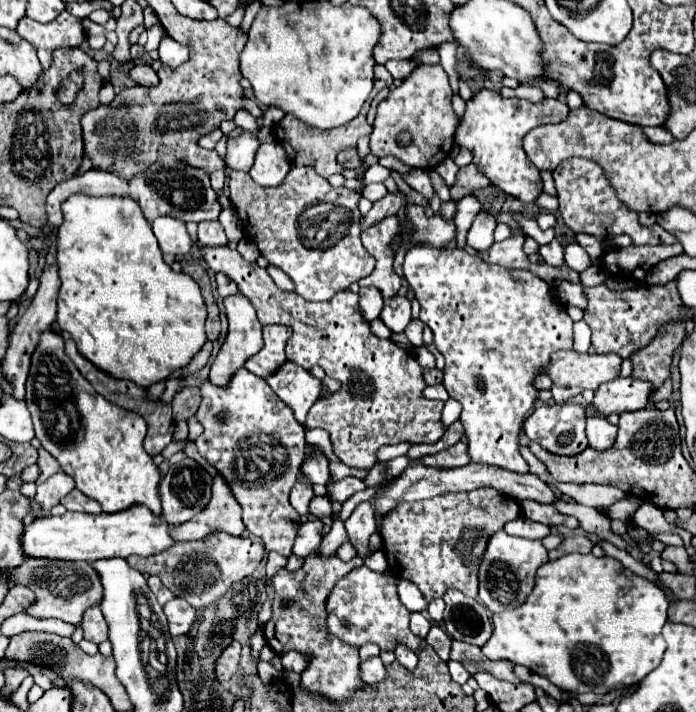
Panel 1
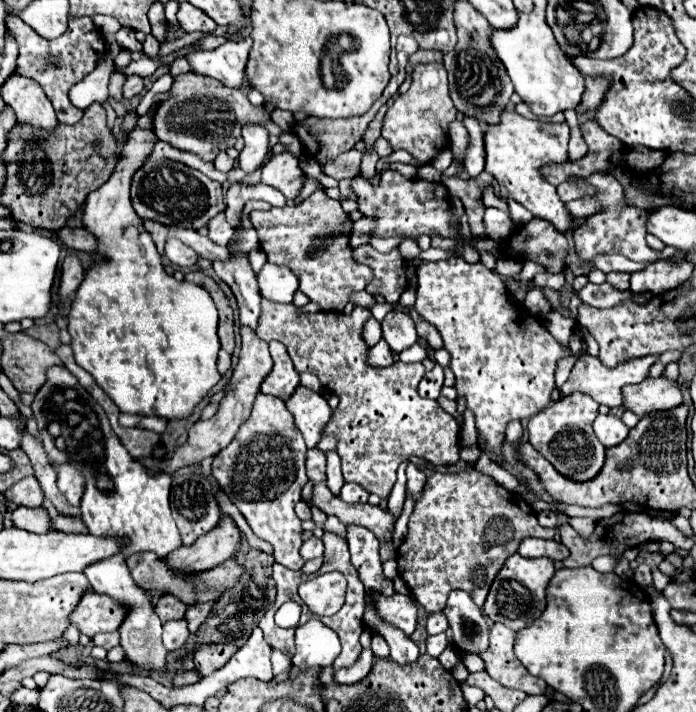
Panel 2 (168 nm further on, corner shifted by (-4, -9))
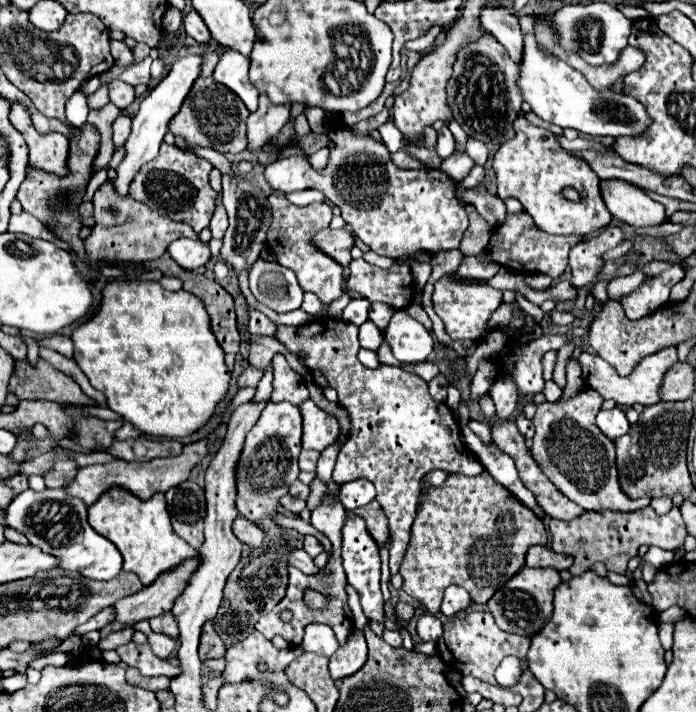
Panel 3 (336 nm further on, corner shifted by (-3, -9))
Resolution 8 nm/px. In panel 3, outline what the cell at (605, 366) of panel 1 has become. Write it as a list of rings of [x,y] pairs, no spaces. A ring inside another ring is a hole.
[[[663,348],[663,350],[655,352],[655,356],[647,356],[645,360],[641,360],[641,364],[635,366],[635,370],[633,370],[629,376],[623,378],[623,376],[619,376],[617,370],[615,370],[611,364],[607,364],[601,356],[589,354],[589,352],[583,352],[583,354],[579,356],[579,364],[581,364],[581,368],[583,368],[583,376],[581,376],[583,382],[585,382],[589,388],[597,390],[605,400],[615,400],[615,402],[617,402],[619,406],[623,406],[623,408],[631,408],[631,406],[637,404],[637,402],[641,402],[641,404],[645,404],[645,406],[659,402],[657,390],[659,390],[661,378],[663,378],[663,374],[665,374],[665,370],[667,370],[669,366],[673,366],[675,362],[677,362],[677,350],[675,350],[675,348]]]

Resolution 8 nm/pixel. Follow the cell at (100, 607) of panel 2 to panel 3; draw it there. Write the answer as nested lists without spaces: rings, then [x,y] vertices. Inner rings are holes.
[[[199,554],[191,560],[183,560],[183,564],[173,568],[173,572],[163,572],[159,580],[139,590],[137,594],[117,600],[113,604],[113,622],[119,622],[121,626],[133,626],[139,620],[153,618],[171,610],[175,598],[183,594],[183,588],[187,586],[187,580],[191,580],[191,572],[195,568],[199,568]]]

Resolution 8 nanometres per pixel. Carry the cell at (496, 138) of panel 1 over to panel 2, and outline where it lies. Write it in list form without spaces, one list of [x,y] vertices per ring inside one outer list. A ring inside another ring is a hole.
[[[504,110],[502,124],[488,126],[484,136],[486,142],[486,172],[490,172],[498,184],[500,194],[506,200],[520,202],[534,216],[548,220],[554,224],[558,232],[572,230],[572,216],[556,196],[556,188],[542,178],[542,166],[568,162],[568,138],[570,128],[566,122],[562,124],[544,124],[538,120],[528,120],[514,110]]]

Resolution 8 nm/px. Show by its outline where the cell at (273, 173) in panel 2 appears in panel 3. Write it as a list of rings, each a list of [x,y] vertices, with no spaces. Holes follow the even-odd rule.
[[[347,126],[331,128],[329,136],[337,146],[331,148],[329,162],[321,174],[311,168],[307,158],[299,158],[299,156],[279,158],[265,168],[265,180],[269,182],[269,186],[275,190],[281,190],[285,194],[291,194],[297,190],[307,190],[307,188],[321,190],[327,196],[327,200],[331,200],[335,206],[339,206],[343,220],[353,228],[355,236],[361,238],[373,252],[377,252],[381,256],[395,258],[395,256],[403,256],[403,254],[415,254],[417,250],[427,250],[427,252],[435,254],[437,250],[459,248],[461,236],[467,230],[469,222],[467,222],[465,208],[459,204],[459,200],[455,196],[455,182],[447,174],[443,174],[437,168],[401,170],[391,162],[391,154],[387,152],[387,148],[383,148],[383,144],[375,136],[371,136],[371,134],[357,136]]]

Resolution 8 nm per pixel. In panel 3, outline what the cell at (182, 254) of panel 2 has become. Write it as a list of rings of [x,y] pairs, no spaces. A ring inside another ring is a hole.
[[[179,238],[175,240],[167,252],[171,254],[171,258],[185,270],[197,270],[201,266],[205,266],[211,258],[209,246],[203,242],[195,242],[189,238]]]

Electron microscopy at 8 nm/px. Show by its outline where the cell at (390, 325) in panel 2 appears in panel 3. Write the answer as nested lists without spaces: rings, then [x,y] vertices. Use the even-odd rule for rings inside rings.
[[[397,310],[385,330],[385,342],[399,362],[423,362],[433,350],[431,334],[405,310]]]

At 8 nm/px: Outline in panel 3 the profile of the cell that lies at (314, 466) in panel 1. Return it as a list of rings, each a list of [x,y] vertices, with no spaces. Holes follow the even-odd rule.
[[[303,450],[301,456],[299,456],[299,468],[305,470],[305,472],[315,472],[317,460],[319,460],[319,452],[315,452],[315,450]]]

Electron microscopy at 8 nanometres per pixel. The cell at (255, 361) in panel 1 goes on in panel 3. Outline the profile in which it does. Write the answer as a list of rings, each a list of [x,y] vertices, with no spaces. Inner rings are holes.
[[[279,354],[273,358],[273,392],[271,402],[291,402],[301,404],[309,398],[309,390],[303,378],[291,370],[285,356]]]

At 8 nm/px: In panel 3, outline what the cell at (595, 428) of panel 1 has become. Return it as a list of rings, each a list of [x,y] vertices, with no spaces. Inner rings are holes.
[[[619,408],[601,410],[597,414],[597,426],[609,440],[617,440],[619,436],[627,434],[627,430],[629,430],[629,422],[625,418],[625,412]]]

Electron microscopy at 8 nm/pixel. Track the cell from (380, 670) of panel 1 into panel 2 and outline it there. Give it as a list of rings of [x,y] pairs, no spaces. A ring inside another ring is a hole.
[[[364,648],[356,664],[352,664],[350,668],[336,668],[334,678],[338,684],[356,684],[364,680],[364,676],[368,676],[370,668],[372,668],[372,650]]]

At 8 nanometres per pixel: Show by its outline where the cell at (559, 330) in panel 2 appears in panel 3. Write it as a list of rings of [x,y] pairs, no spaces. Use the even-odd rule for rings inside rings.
[[[551,350],[543,356],[543,376],[545,380],[551,380],[553,378],[553,368],[557,364],[557,350]]]

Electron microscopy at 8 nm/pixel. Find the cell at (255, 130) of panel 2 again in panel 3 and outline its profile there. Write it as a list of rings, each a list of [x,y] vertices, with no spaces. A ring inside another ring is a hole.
[[[259,96],[259,108],[247,118],[249,152],[257,152],[279,134],[279,130],[289,122],[289,108],[289,104],[275,106],[267,100],[267,96]]]

